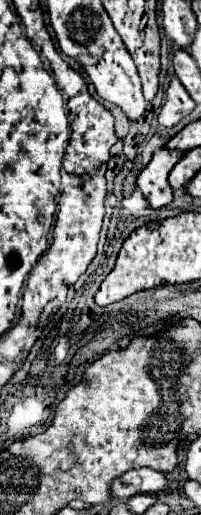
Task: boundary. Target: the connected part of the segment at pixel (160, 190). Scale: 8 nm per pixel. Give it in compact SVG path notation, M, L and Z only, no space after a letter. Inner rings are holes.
M157 150L151 162L139 172L137 188L143 192L151 208L163 208L173 202L173 190L167 182L171 168L179 162L183 152L169 152Z

